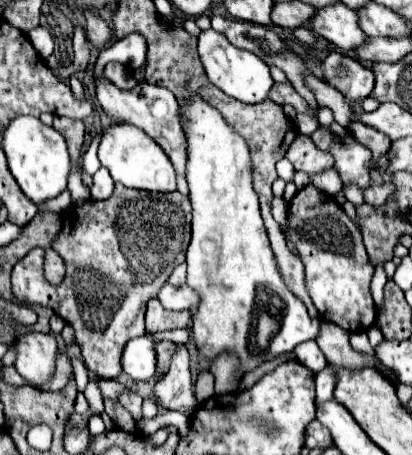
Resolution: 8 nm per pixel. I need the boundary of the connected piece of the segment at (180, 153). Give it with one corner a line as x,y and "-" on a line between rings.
106,76
96,78
96,98
100,106
114,118
120,118
122,122
134,124
142,128
160,148
166,152
166,156
172,160
176,172
186,170
186,144
184,144
184,134
180,126
180,114
178,114
178,102
174,94
168,88
162,86
152,86
152,84
138,84
134,90
120,90
114,86

